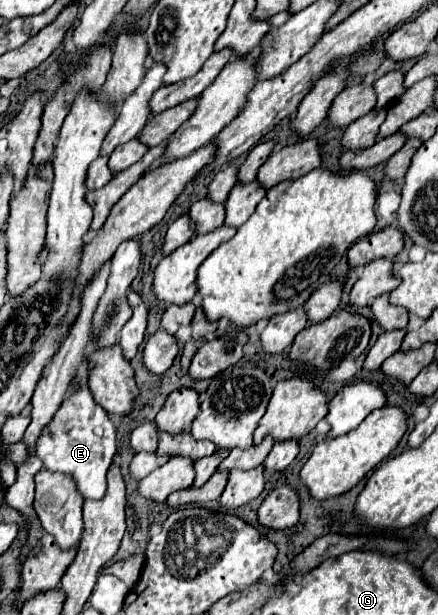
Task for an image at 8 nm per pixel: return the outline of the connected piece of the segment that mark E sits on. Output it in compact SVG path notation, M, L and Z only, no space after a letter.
M86 384L70 386L70 394L52 416L52 422L38 436L34 452L44 462L46 470L68 474L84 500L104 498L106 470L116 454L116 428L108 412L94 402Z

